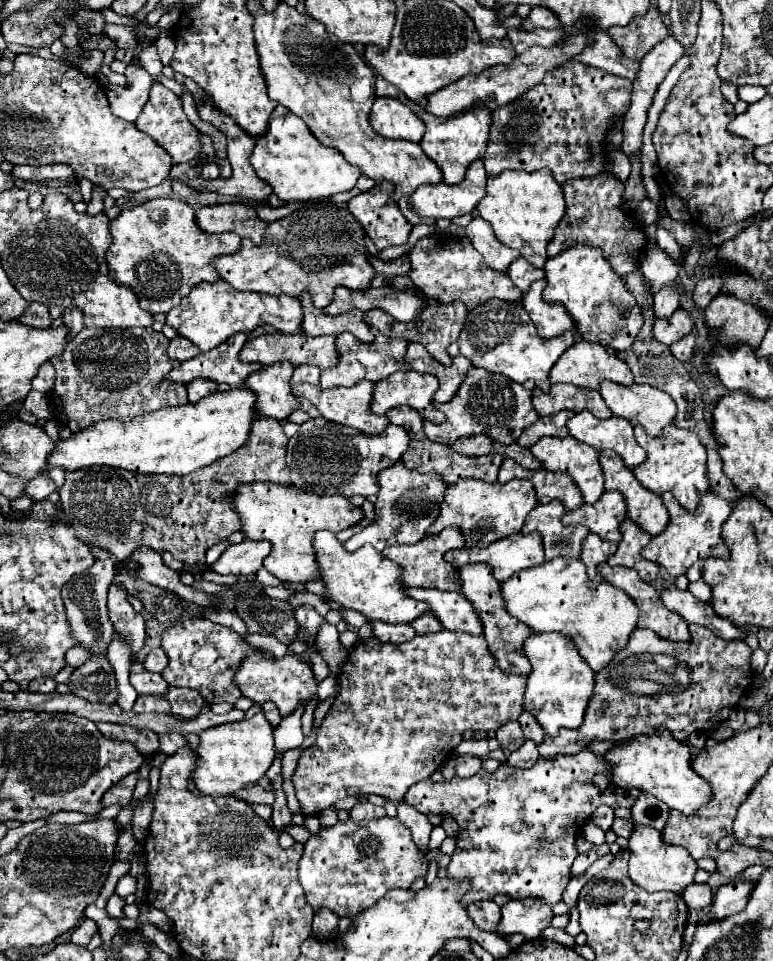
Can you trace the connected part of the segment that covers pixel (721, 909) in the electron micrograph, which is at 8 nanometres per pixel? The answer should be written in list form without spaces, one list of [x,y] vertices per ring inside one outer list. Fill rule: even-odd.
[[[740,881],[718,887],[710,911],[710,919],[726,919],[730,915],[740,913],[746,907],[746,901],[750,897],[750,889],[754,889],[754,881]]]

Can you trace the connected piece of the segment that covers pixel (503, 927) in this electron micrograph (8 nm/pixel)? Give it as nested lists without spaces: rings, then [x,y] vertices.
[[[510,899],[506,905],[502,905],[502,919],[494,933],[500,937],[520,933],[526,939],[534,939],[540,937],[542,929],[550,925],[552,917],[552,907],[542,901]]]

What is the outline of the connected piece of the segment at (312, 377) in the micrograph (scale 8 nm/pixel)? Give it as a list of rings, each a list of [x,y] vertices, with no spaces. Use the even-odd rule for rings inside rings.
[[[314,365],[296,367],[290,381],[292,381],[292,385],[294,383],[312,383],[312,385],[318,385],[318,381],[320,381],[320,369],[314,367]]]

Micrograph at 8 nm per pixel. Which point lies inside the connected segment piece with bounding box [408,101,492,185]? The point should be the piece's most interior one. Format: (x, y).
(452, 143)

